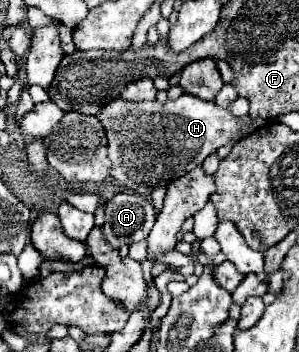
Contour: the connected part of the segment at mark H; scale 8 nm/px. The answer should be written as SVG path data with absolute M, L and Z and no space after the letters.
M181 95L167 103L131 103L115 97L115 101L107 101L97 117L107 133L107 153L113 163L111 177L139 195L151 195L153 189L165 187L201 165L207 155L227 145L243 123L253 123L255 127L265 123L265 119L251 119L249 115L237 119L229 109L195 95Z

